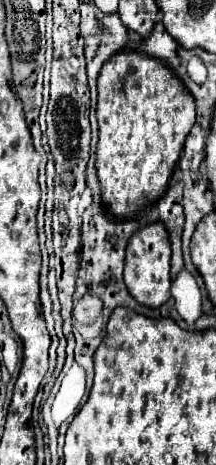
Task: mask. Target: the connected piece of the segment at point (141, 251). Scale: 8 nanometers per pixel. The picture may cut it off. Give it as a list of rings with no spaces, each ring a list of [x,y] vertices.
[[[153,222],[139,228],[125,248],[125,284],[129,294],[145,306],[157,308],[169,300],[171,292],[171,274],[169,274],[169,260],[171,260],[171,242],[169,232],[163,222]]]

